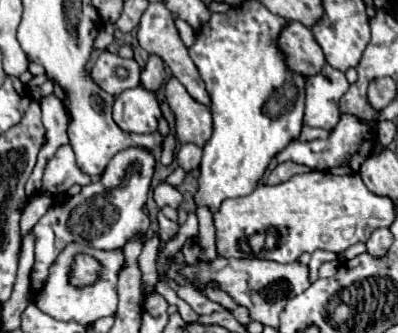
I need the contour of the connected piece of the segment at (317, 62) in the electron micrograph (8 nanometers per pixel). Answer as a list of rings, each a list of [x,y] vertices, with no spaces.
[[[289,22],[281,36],[277,38],[277,44],[281,52],[285,54],[285,64],[289,70],[307,76],[315,76],[321,72],[325,64],[325,56],[319,48],[319,44],[313,40],[313,34],[309,28],[297,22]]]

